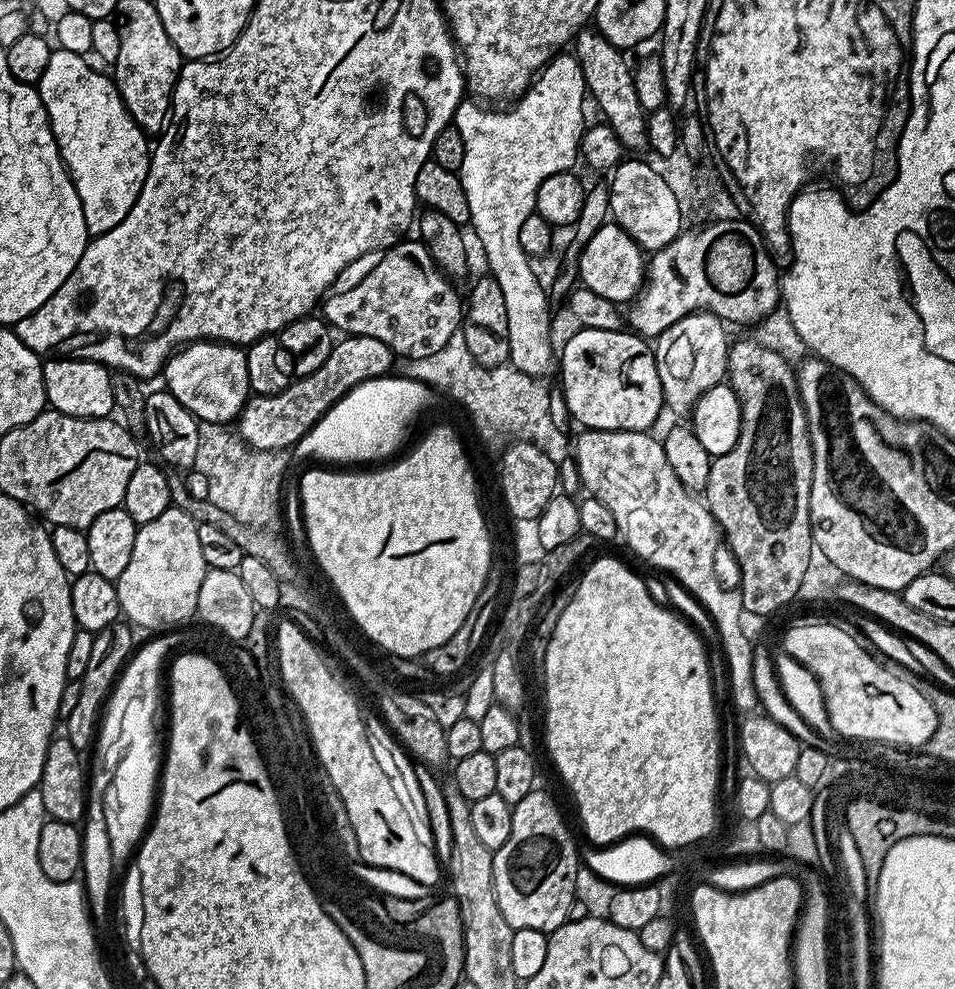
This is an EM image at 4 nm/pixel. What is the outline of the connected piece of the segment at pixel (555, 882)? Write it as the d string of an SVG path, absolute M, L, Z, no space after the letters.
M534 790L512 805L510 838L495 849L493 889L502 918L515 930L542 930L551 933L568 923L568 911L577 899L576 875L580 872L580 856L568 833L568 824L548 792Z

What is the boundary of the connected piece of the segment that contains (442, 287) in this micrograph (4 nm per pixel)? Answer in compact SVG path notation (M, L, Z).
M401 239L391 248L383 249L381 256L384 257L353 288L348 288L345 292L333 291L323 301L322 316L337 333L378 338L378 342L386 342L393 357L405 356L404 360L409 362L437 353L446 345L456 329L461 327L462 296L460 298L459 294L448 285L451 284L449 277L437 269L426 246L421 244L419 239L408 239Z

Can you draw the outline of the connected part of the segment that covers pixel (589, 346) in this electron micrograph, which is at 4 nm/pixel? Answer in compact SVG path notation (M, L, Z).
M581 327L577 331L558 356L569 414L585 429L648 432L666 408L653 345L631 330Z

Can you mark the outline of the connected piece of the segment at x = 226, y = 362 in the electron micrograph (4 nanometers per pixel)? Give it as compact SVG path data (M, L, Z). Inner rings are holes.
M197 340L168 357L162 369L167 391L171 392L197 421L228 426L239 417L250 399L250 374L246 374L247 351L235 344Z

